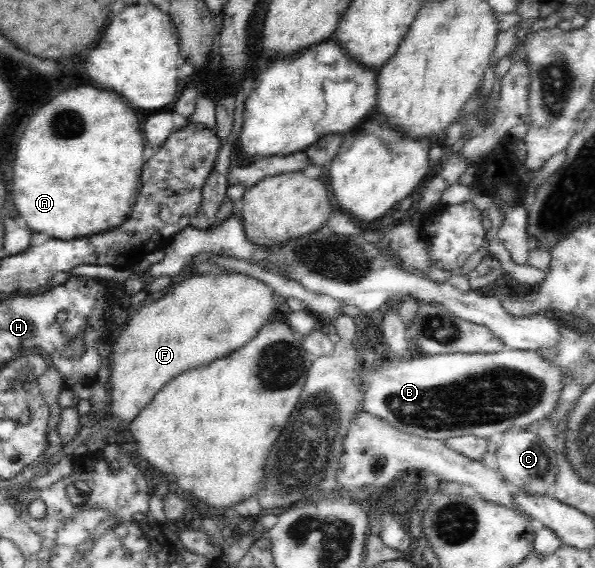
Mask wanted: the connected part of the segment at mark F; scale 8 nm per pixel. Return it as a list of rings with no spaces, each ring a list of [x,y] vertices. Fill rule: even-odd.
[[[219,270],[215,274],[208,271],[179,278],[179,283],[170,286],[161,296],[148,299],[135,309],[116,345],[110,349],[114,368],[107,380],[111,400],[106,413],[132,421],[167,381],[191,367],[220,359],[251,340],[264,323],[272,319],[275,302],[276,296],[268,284],[234,270]]]

